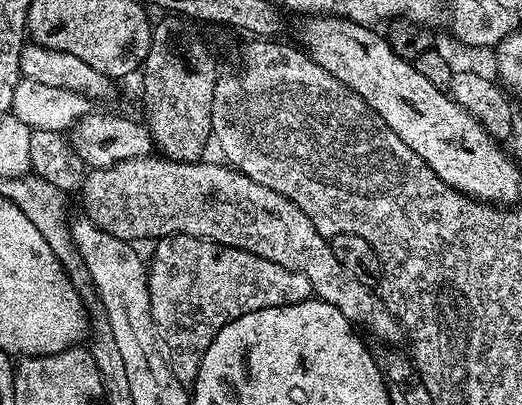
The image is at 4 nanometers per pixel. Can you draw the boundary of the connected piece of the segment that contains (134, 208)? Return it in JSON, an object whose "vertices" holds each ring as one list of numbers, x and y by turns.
{"vertices":[[153,154,118,162,114,166,91,169,84,177,83,215,93,220,102,230,106,230,106,234,114,234,114,238,129,242,155,242,162,236,197,236,216,244,225,244,228,248,246,250,270,262,278,262,278,266,301,272,311,282,315,299,324,300,330,306,342,310,351,324,369,337,372,335,374,339,381,340,381,345,396,346,399,340,401,343,405,339,404,328,392,317,384,301,369,285,358,282,353,276,346,274,346,270,342,270,342,262,334,258,331,243,322,234,318,234,318,230,314,230,314,222,310,222,310,218,306,218,306,214,302,214,302,210,298,210,298,206,294,206,290,198,270,190,270,186,262,186,246,178,246,174,237,172,227,163,204,163,182,164]]}

